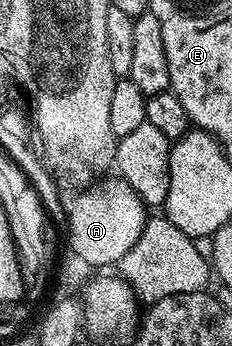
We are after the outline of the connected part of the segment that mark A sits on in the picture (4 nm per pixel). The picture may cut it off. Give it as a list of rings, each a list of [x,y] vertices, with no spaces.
[[[119,177],[101,178],[75,197],[68,211],[67,246],[87,259],[91,268],[117,264],[141,237],[148,220],[147,206]]]

